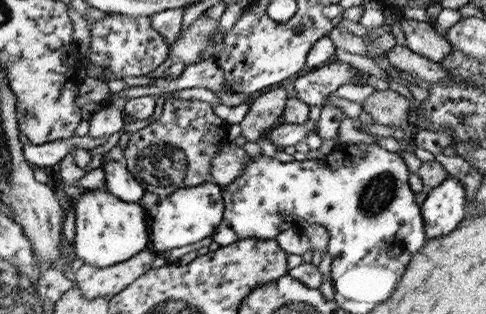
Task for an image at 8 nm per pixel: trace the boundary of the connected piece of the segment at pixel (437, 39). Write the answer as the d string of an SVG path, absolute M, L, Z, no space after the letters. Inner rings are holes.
M404 18L400 21L406 38L406 47L412 52L438 63L452 52L453 46L444 37L438 36L435 27L427 21Z

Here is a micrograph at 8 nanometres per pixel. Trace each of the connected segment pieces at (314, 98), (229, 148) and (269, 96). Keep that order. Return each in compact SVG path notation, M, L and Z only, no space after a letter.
M333 60L321 67L314 68L308 74L297 77L294 85L296 85L296 93L299 100L309 104L310 107L321 105L326 107L328 95L336 94L340 86L344 85L368 85L373 83L370 75L355 80L355 69L350 64L344 64L339 60Z
M234 142L227 143L218 153L212 157L212 182L221 187L234 182L242 175L244 167L252 161L252 157L246 154L245 149Z
M284 86L256 98L249 114L239 123L241 136L248 142L257 142L280 126L288 100Z

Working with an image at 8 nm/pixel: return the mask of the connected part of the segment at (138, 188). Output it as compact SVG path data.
M108 160L100 165L105 173L105 184L110 193L126 203L138 203L144 196L144 187L132 176L132 173L118 162Z

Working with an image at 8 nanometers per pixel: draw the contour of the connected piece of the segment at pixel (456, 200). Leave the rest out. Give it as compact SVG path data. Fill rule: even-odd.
M447 176L442 184L433 188L426 196L421 206L422 217L424 218L424 229L426 229L426 240L450 234L462 220L467 217L467 197L464 191L464 183L460 179Z

